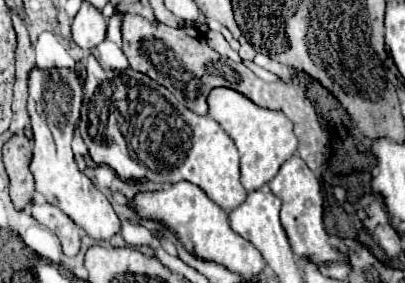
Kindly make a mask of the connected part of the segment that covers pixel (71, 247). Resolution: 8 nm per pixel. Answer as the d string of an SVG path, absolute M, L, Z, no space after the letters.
M36 198L30 204L30 214L40 224L44 224L46 228L50 228L58 236L58 240L62 242L62 248L64 248L66 256L78 254L78 250L80 250L78 228L76 228L76 224L62 210L58 210L58 206L54 206L54 204L46 202L46 200Z

